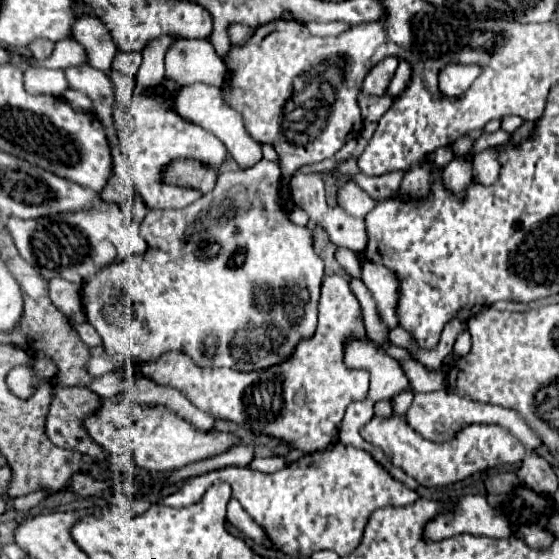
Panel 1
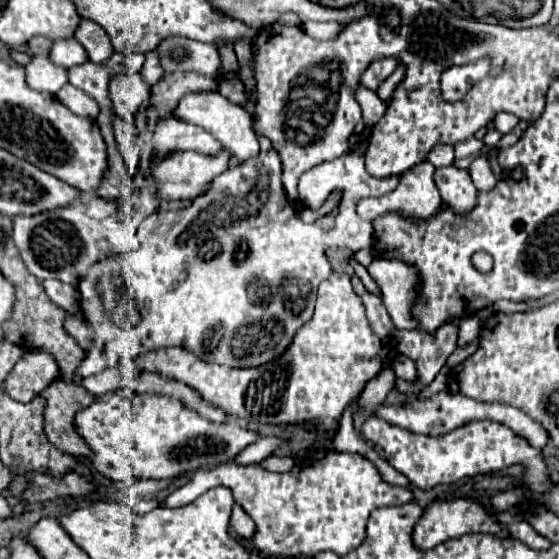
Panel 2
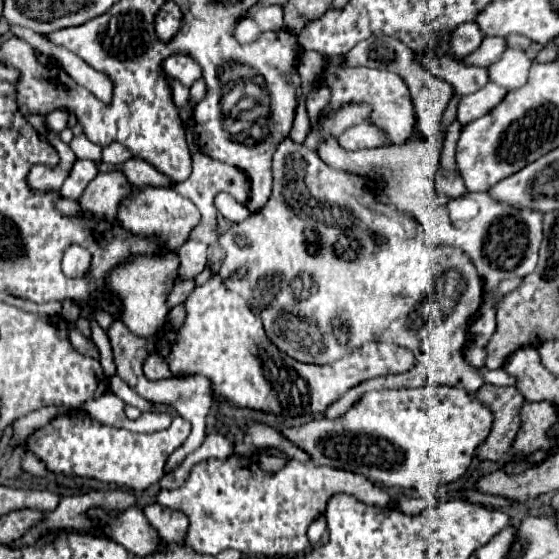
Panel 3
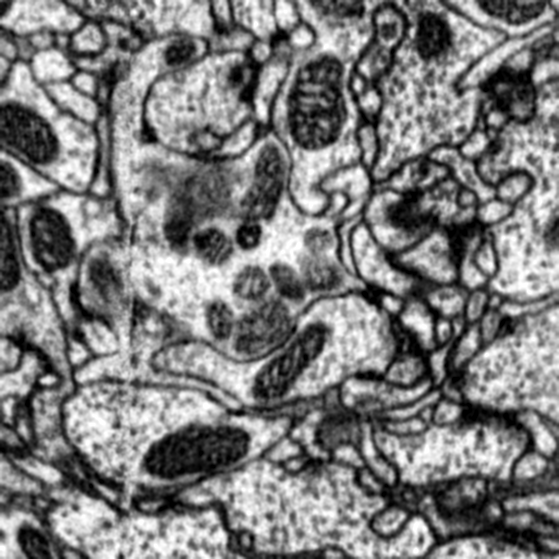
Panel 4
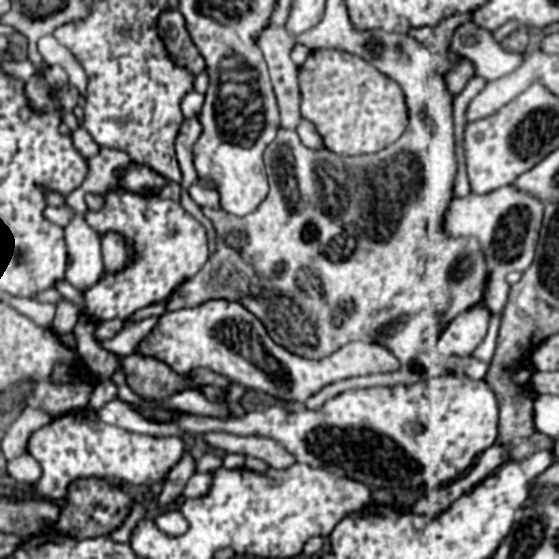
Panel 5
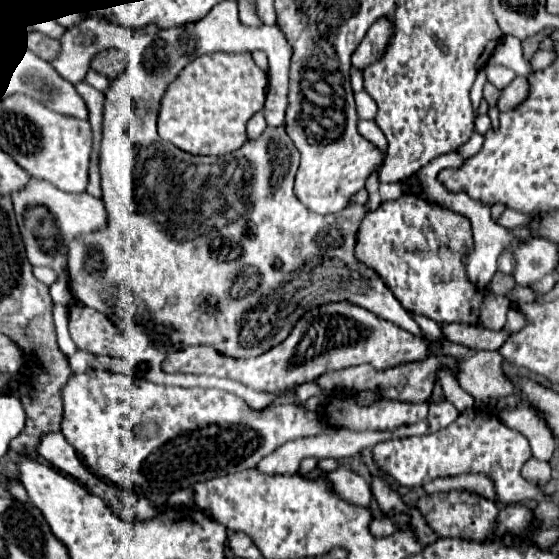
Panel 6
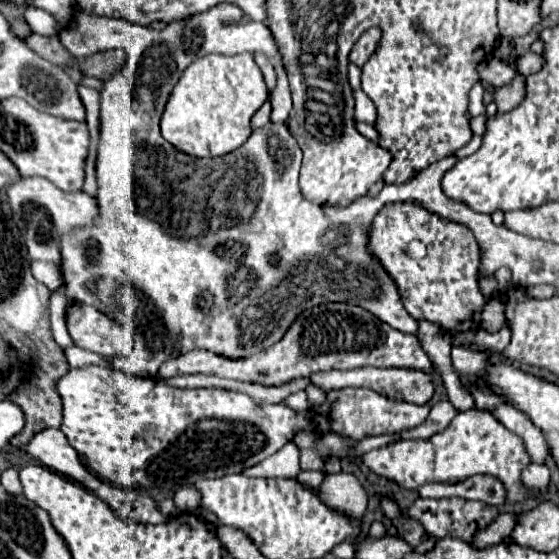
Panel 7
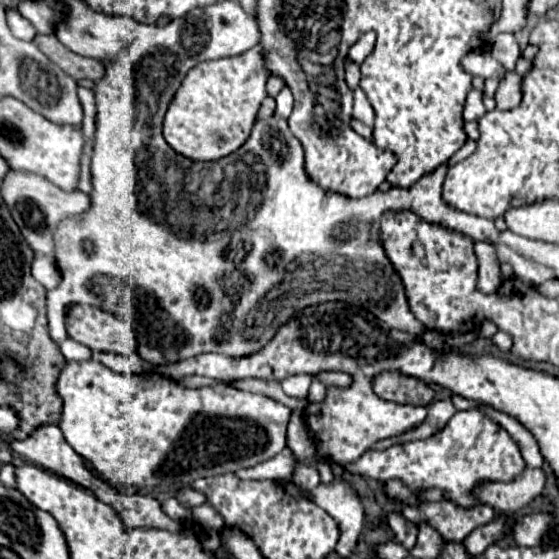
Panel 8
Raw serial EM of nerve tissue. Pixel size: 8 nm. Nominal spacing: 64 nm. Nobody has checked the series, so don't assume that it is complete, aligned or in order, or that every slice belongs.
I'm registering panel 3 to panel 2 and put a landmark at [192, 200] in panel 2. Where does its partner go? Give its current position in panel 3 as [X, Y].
[366, 200]

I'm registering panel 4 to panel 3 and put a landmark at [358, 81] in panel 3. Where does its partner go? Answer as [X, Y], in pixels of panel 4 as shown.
[200, 81]

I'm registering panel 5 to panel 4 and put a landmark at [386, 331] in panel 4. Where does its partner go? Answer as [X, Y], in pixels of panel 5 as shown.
[172, 331]

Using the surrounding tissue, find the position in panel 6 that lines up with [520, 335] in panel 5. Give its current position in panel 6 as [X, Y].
[38, 335]

